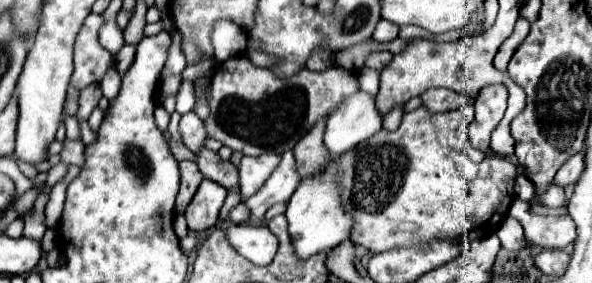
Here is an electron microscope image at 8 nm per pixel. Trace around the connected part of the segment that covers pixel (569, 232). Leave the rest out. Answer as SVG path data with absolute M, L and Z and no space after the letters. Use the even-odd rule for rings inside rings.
M515 198L509 214L521 222L525 228L525 236L531 244L543 248L567 248L576 239L576 225L569 216L535 216L529 212L527 202Z

